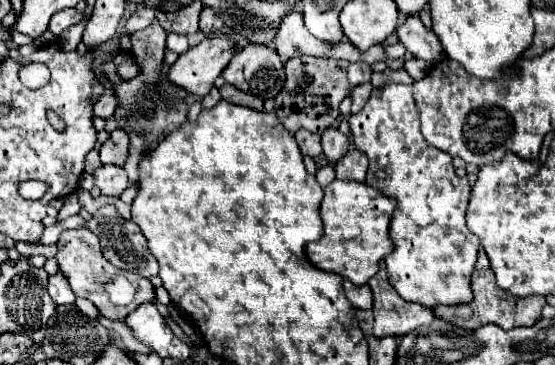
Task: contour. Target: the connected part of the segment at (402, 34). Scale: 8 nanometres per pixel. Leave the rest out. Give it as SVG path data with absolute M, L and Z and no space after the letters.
M419 16L405 18L397 30L397 36L399 36L399 42L403 42L405 48L415 58L423 58L429 64L437 64L441 62L441 58L445 58L439 38L433 34L433 30L425 28Z

